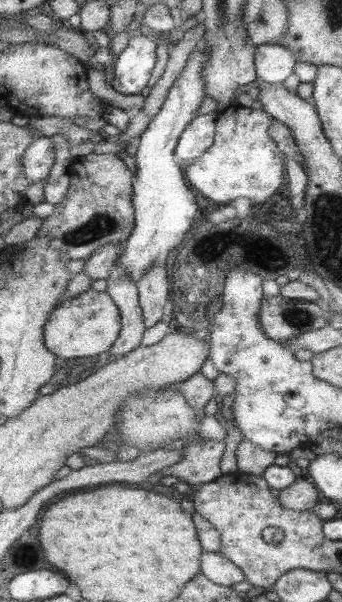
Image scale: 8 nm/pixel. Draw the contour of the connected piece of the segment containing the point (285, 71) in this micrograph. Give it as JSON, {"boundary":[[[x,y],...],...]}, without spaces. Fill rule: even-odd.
{"boundary":[[[266,43],[266,46],[260,45],[258,48],[256,62],[260,70],[260,81],[264,78],[265,82],[280,84],[295,73],[299,60],[296,53],[287,46],[280,43]]]}

